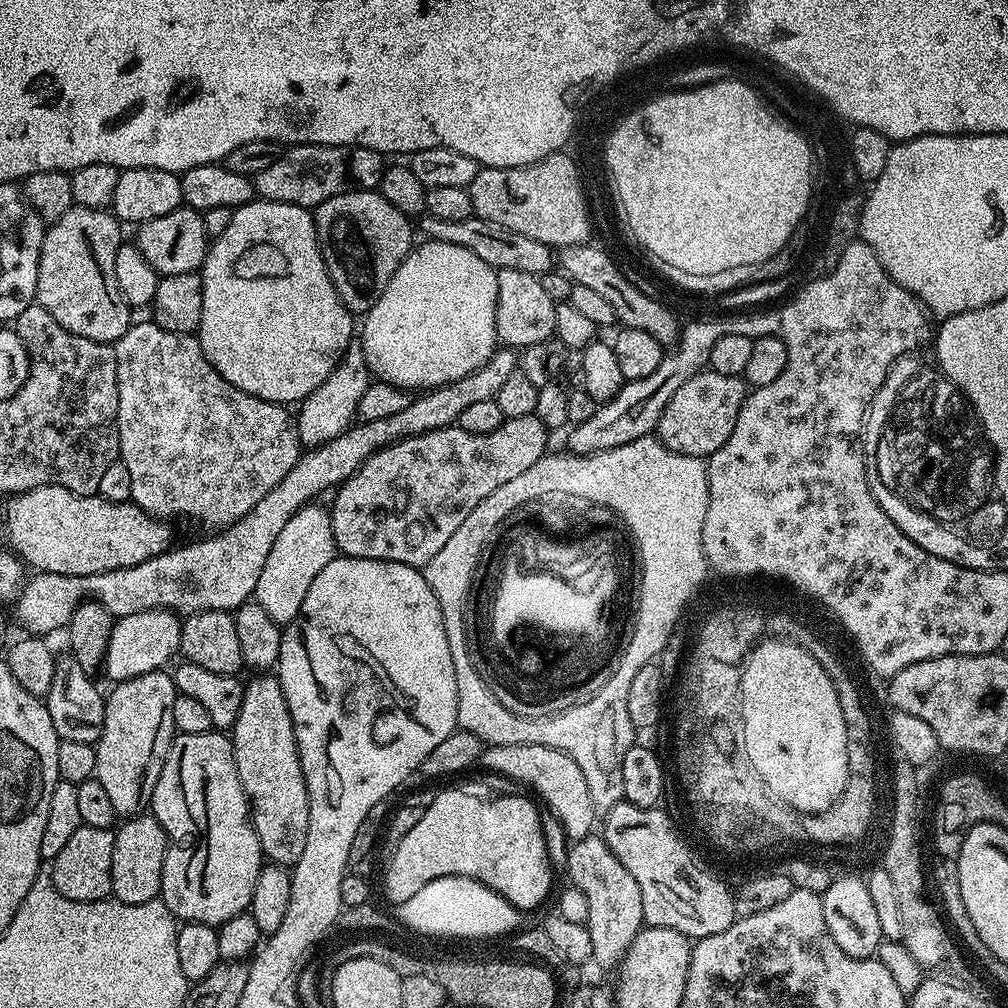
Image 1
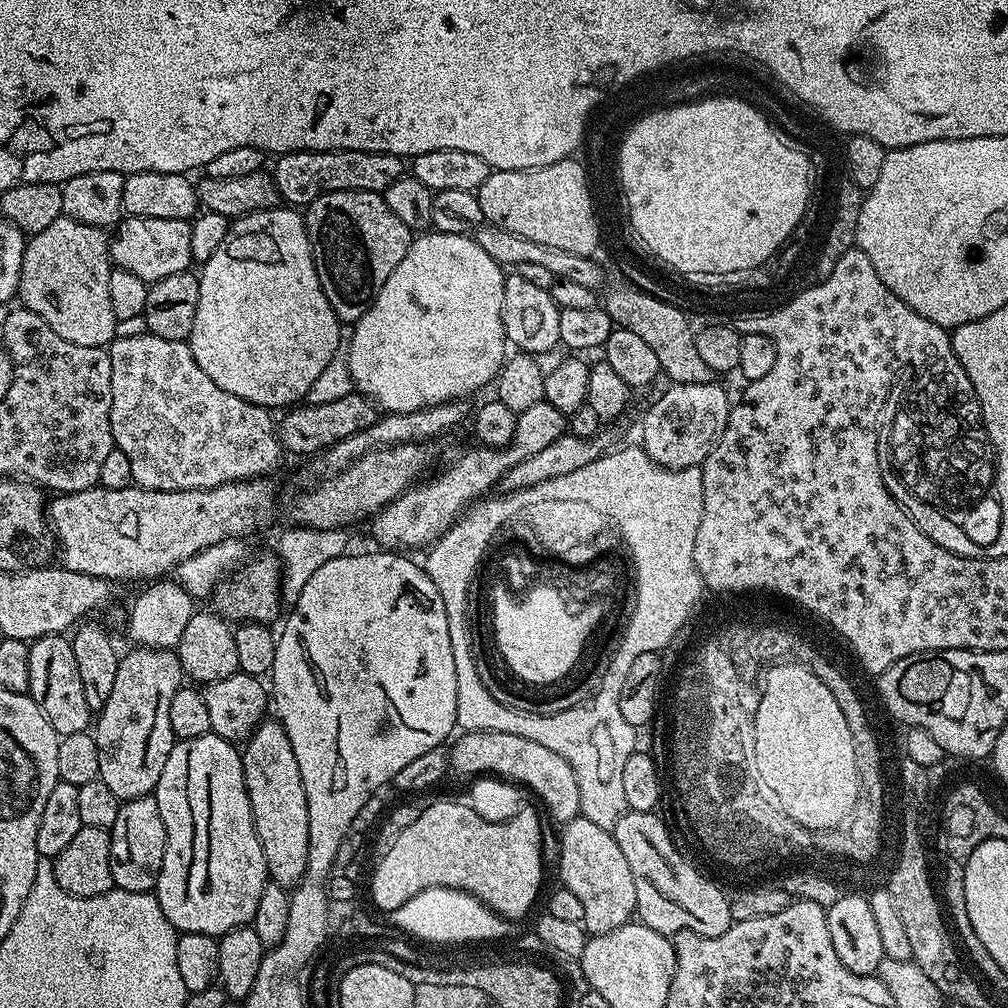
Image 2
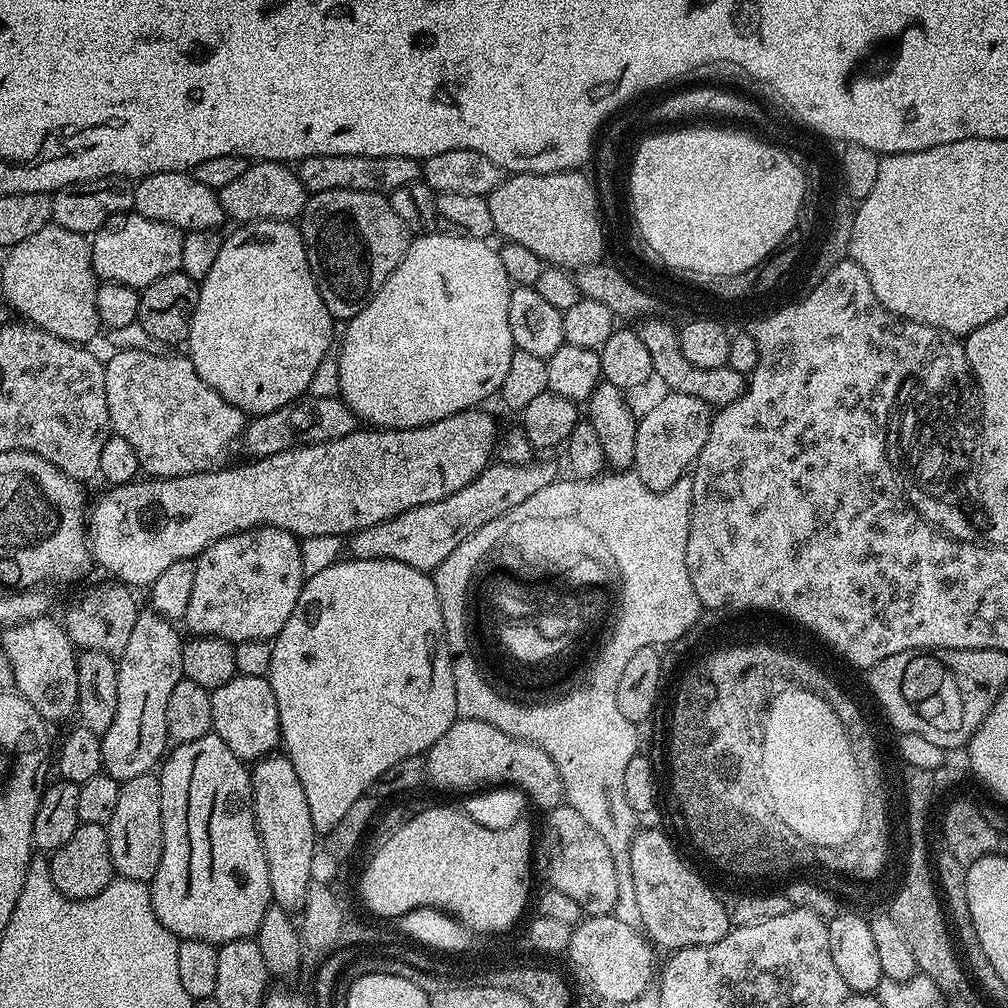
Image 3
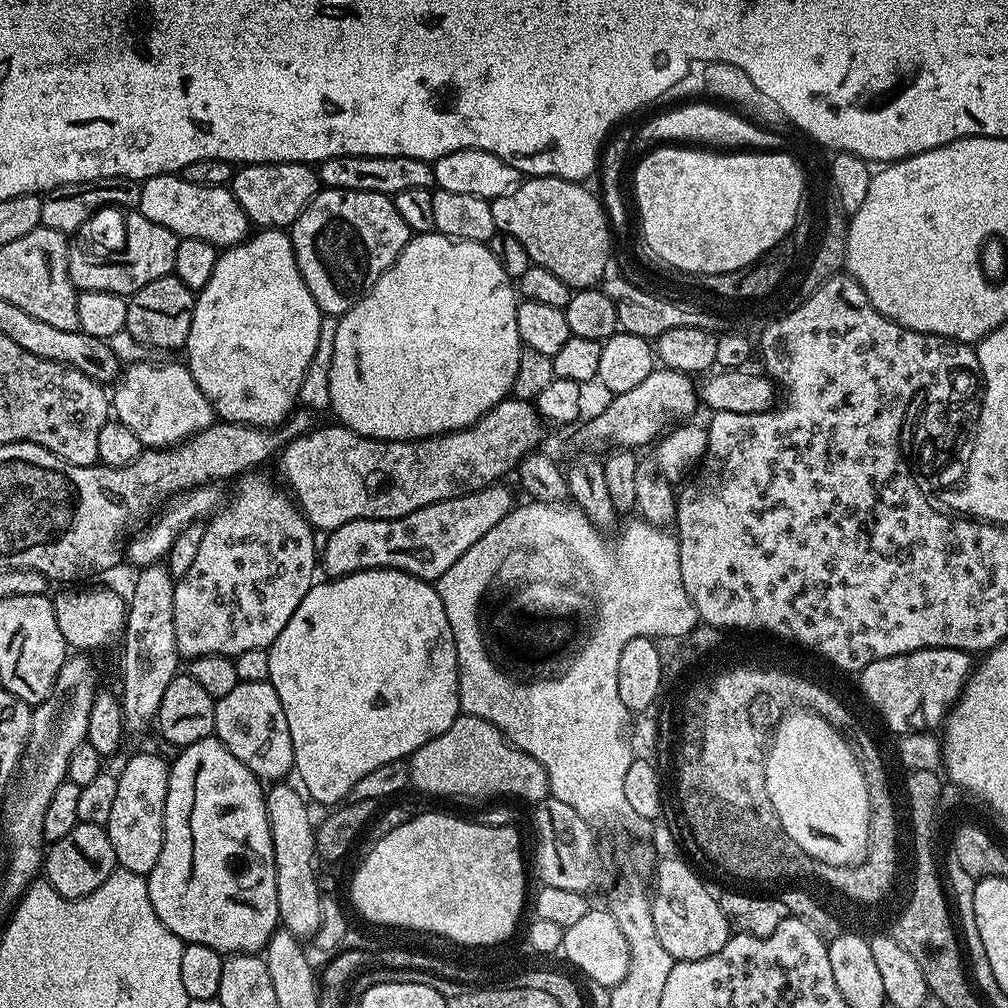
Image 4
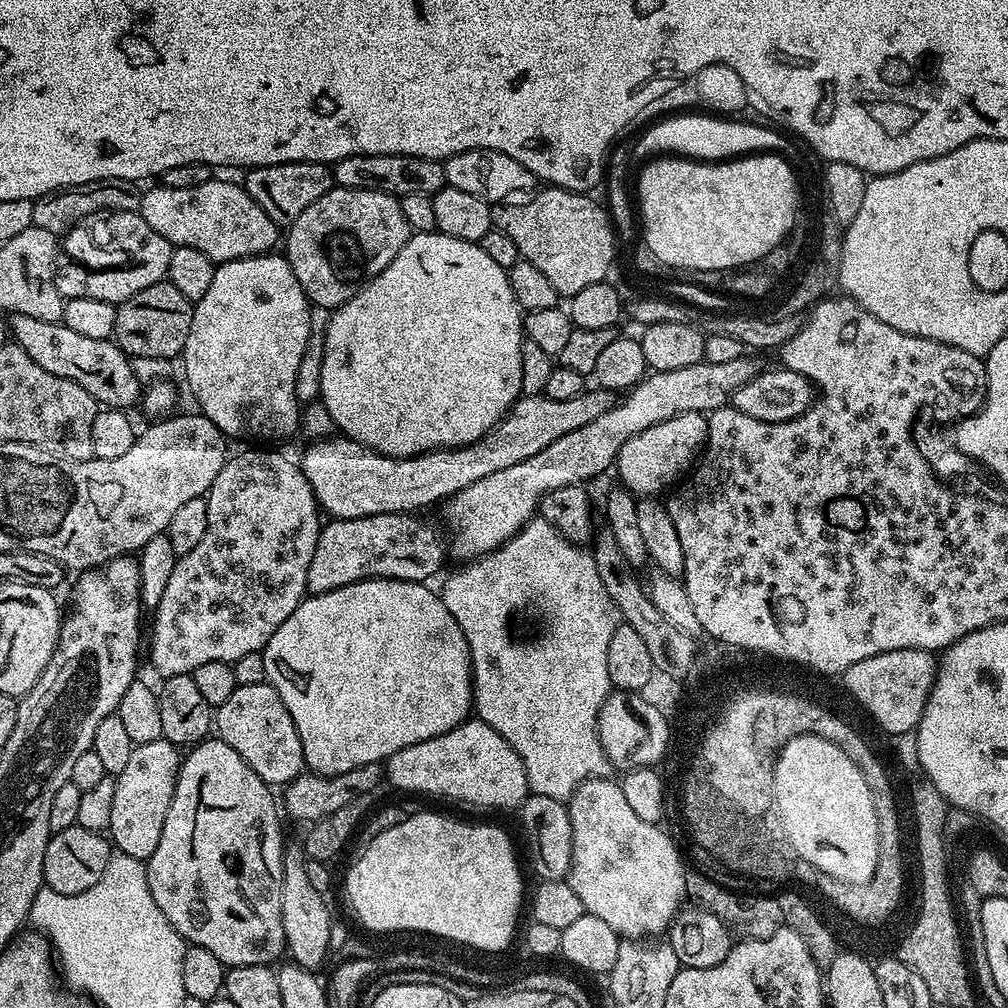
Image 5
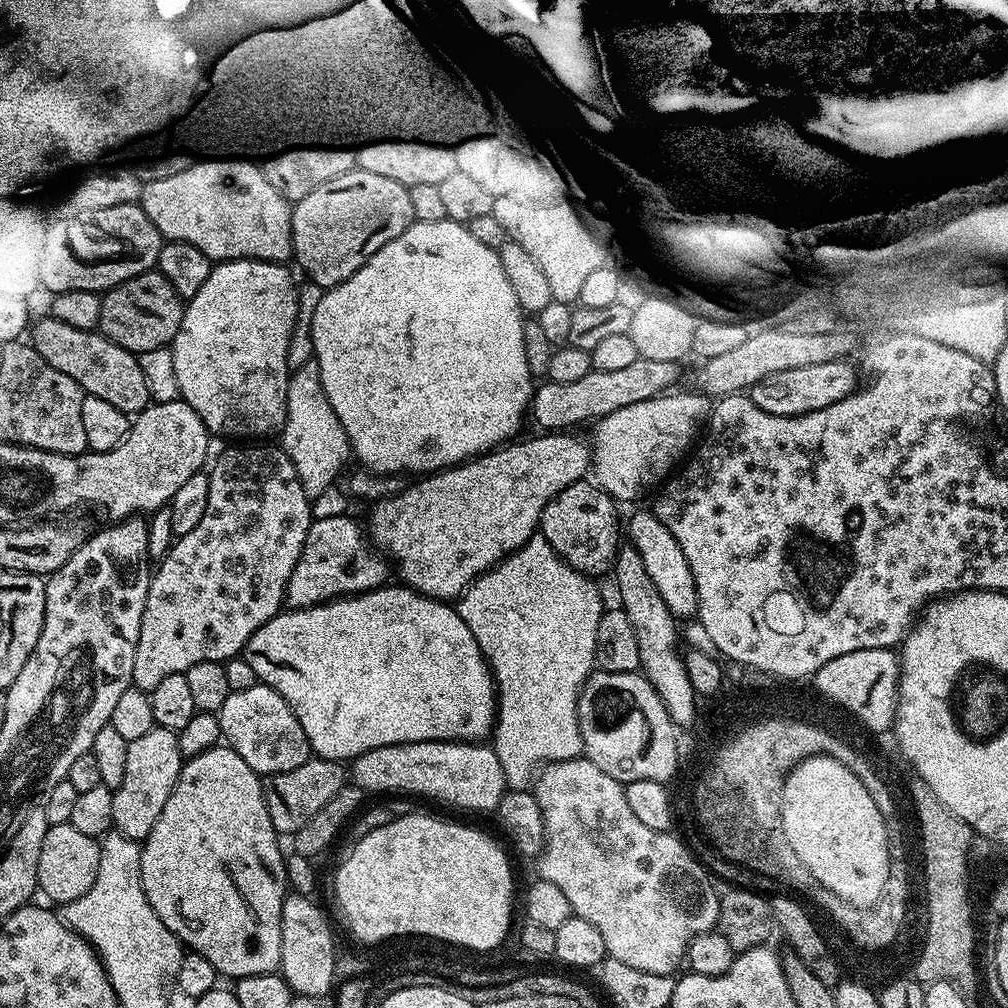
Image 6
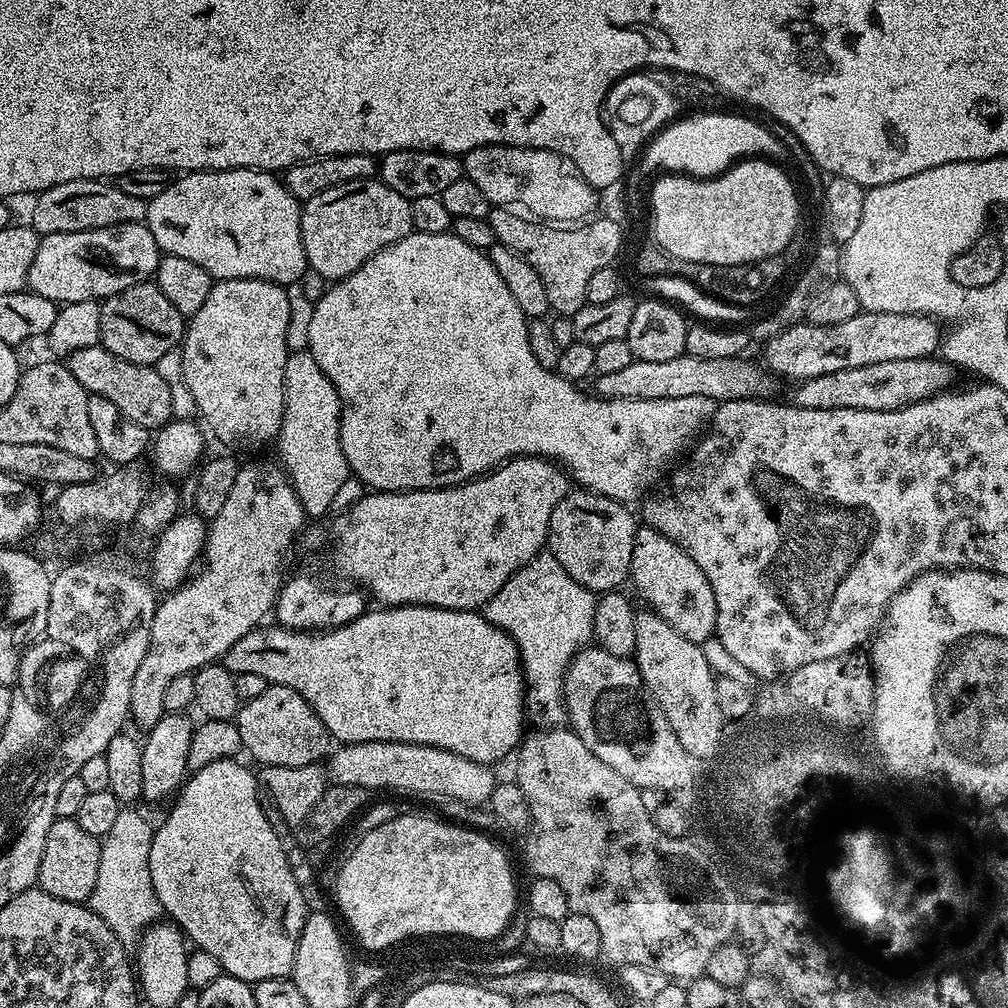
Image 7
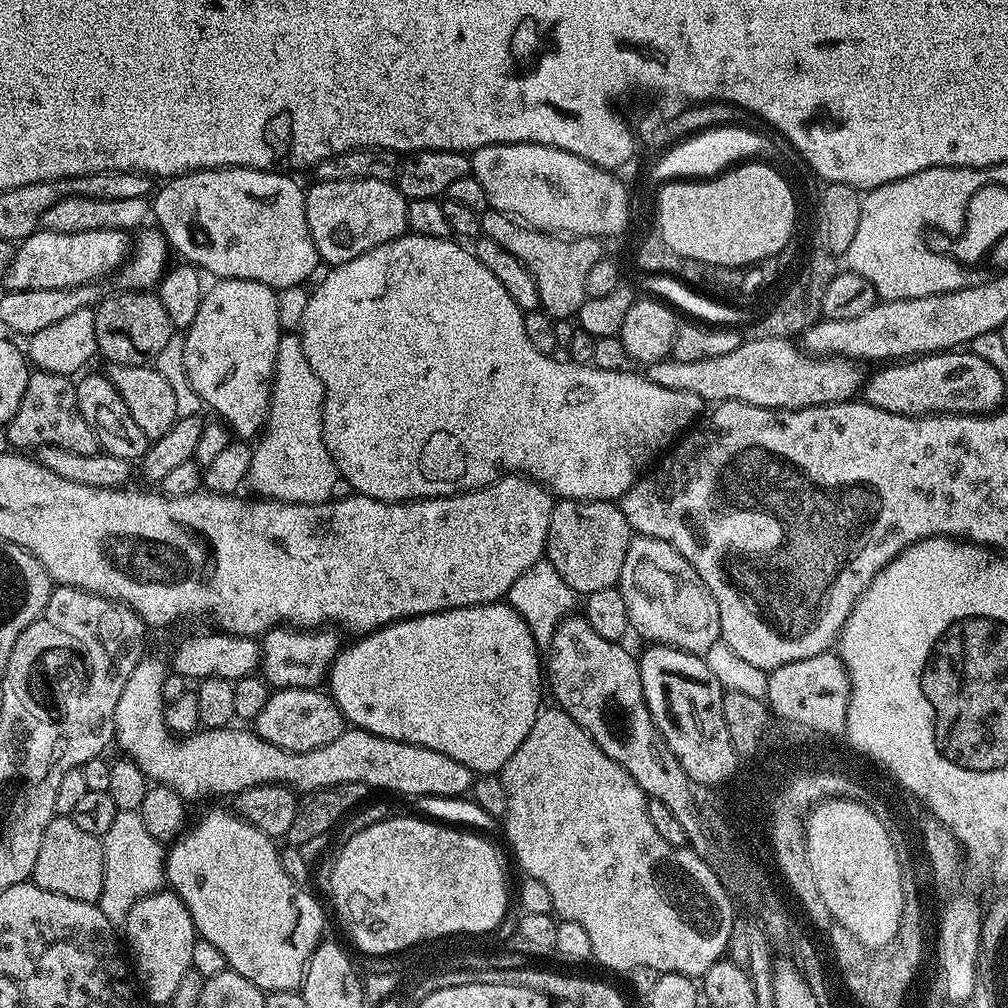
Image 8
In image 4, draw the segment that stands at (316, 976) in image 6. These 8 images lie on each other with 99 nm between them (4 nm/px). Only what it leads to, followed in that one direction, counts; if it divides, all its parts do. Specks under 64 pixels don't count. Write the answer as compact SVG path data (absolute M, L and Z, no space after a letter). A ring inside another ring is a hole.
M276 782L267 789L264 801L274 848L274 882L278 886L280 924L290 934L312 938L322 922L322 895L316 881L316 830L314 820L308 817L309 801L297 792L288 782Z

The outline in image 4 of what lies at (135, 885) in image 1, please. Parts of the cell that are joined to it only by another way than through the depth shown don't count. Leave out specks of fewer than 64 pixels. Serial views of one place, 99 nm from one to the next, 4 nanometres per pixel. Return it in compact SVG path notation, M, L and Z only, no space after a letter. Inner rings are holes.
M140 752L137 756L132 756L125 762L124 769L119 769L116 777L118 791L116 797L114 797L110 822L106 825L110 846L114 846L117 865L139 876L147 877L148 873L154 870L154 862L158 862L158 854L162 854L169 767L170 764L167 759L164 761L162 757L155 756L152 752Z

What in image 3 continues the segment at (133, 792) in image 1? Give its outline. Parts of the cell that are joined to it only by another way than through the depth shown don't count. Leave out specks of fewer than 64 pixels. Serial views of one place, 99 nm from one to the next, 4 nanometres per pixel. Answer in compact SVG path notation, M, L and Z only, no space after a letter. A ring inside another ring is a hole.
M141 611L130 639L127 640L126 650L118 658L118 714L114 714L114 723L110 730L106 730L106 734L100 737L103 771L115 780L123 782L149 775L169 751L166 705L170 703L174 686L178 686L184 674L184 640L179 631L181 629L175 623L151 611Z

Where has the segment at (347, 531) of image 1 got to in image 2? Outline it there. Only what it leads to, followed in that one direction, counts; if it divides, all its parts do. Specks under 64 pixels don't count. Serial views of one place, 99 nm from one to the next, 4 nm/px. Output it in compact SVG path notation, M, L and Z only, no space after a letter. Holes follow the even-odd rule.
M544 399L534 402L534 406L517 415L514 438L507 446L491 451L483 446L475 446L458 453L437 476L429 475L423 482L413 484L398 499L371 517L372 536L380 543L377 545L384 550L427 549L460 519L465 509L485 497L494 484L499 485L505 474L518 466L518 462L546 450L554 438L565 435L565 432L566 418L554 410L554 406Z

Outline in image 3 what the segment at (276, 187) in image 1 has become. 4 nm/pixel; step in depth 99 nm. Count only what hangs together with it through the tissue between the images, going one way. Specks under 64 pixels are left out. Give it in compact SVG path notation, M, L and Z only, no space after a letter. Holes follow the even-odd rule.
M311 156L295 165L298 178L309 194L326 190L358 190L390 194L407 184L421 179L421 161L409 156Z

